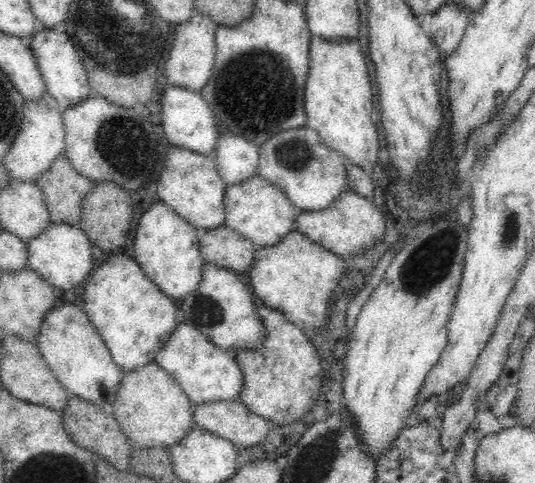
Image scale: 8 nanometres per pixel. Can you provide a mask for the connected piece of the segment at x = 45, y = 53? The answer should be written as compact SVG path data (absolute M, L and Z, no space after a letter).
M37 30L27 42L33 50L39 71L46 85L46 91L57 102L59 109L65 111L69 106L93 95L88 82L87 70L82 64L76 44L73 43L67 33L57 33L54 30Z

